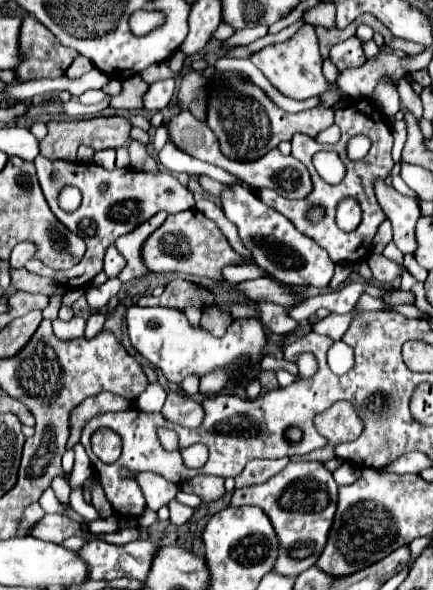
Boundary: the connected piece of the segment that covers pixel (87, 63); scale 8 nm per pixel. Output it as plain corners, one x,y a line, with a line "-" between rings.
81,56
81,58
77,58
77,60
73,62
73,66
65,72
65,76
67,76
69,80
77,80
77,78
81,78
87,70
93,70
93,64
91,64
91,60
87,60
85,56

